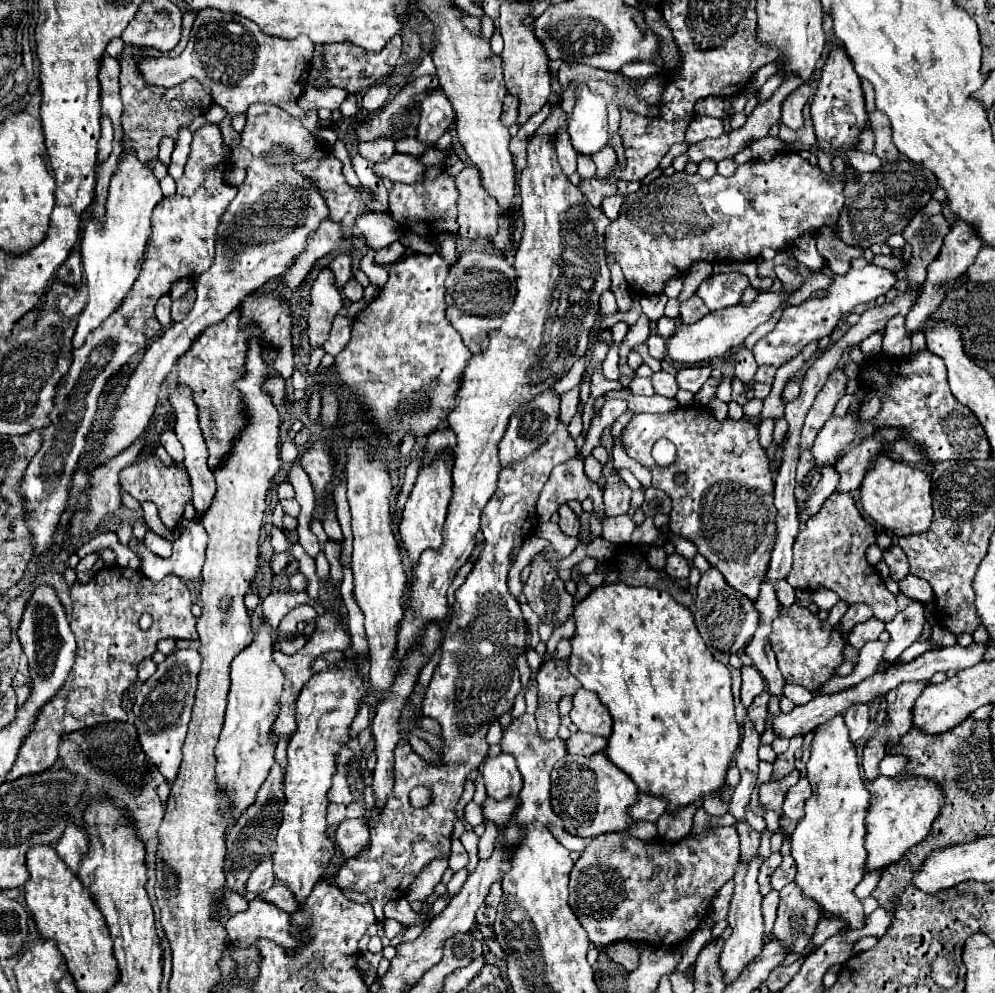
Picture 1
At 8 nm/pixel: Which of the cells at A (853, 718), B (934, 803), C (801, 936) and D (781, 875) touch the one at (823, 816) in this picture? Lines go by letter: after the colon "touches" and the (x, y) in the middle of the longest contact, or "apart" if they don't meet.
A: touches (848, 730)
B: touches (864, 838)
C: touches (806, 897)
D: touches (795, 866)

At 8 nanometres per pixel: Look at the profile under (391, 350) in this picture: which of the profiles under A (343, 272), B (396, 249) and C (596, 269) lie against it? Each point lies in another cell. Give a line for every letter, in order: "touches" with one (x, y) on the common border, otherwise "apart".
A: apart
B: touches (396, 261)
C: touches (459, 386)

